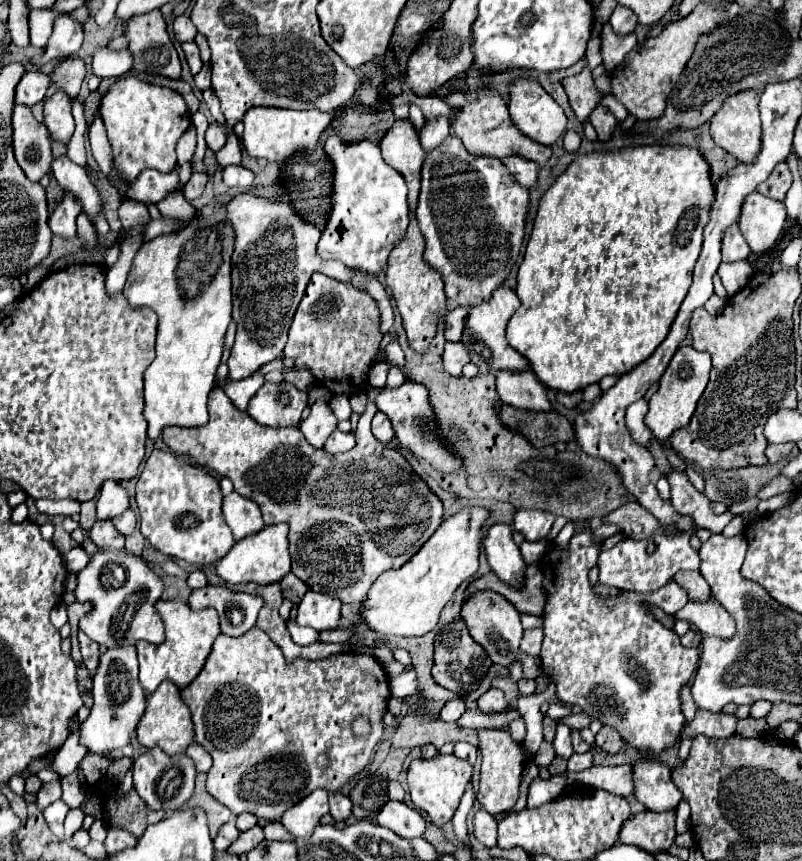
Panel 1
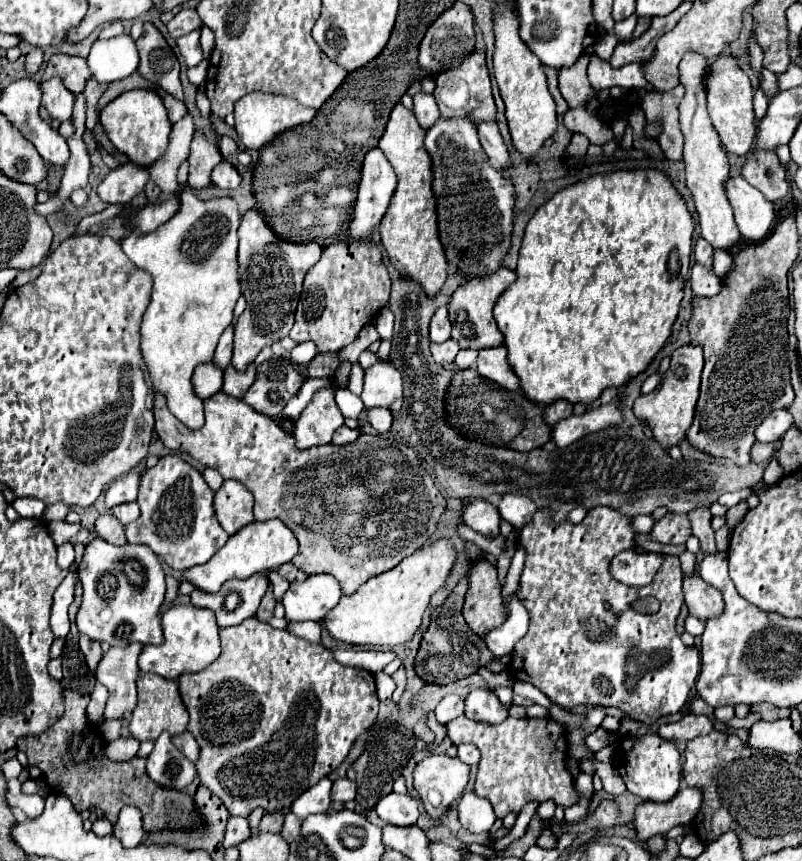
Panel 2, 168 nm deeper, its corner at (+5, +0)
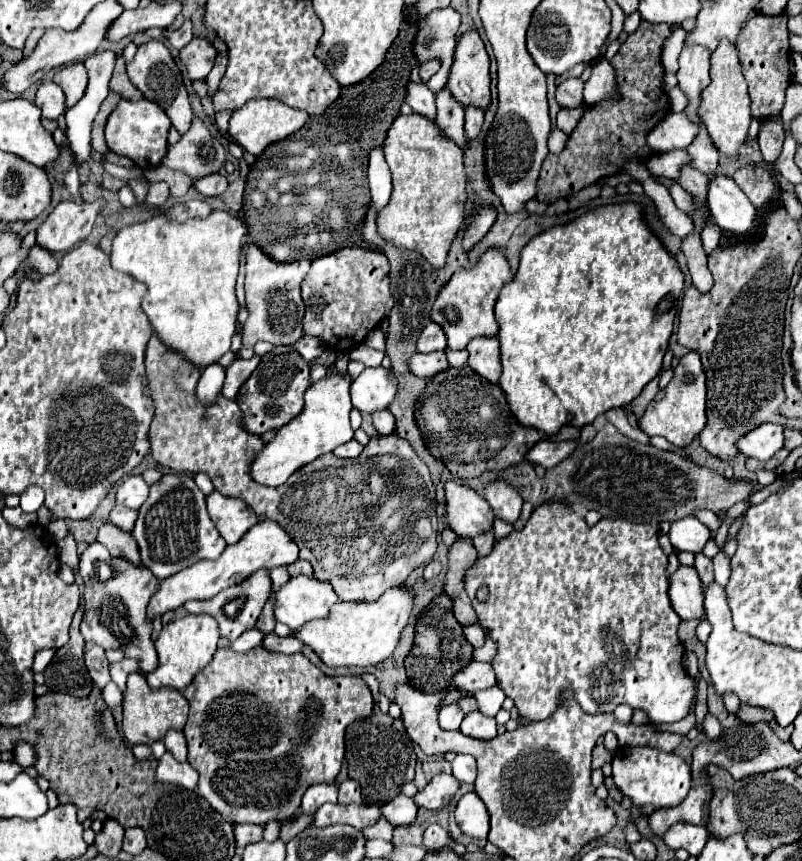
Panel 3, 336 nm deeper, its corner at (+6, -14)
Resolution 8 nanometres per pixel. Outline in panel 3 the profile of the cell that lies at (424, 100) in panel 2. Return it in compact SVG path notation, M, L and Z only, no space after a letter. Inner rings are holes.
M409 82L407 84L407 96L405 102L413 108L415 114L435 118L435 94L421 82Z

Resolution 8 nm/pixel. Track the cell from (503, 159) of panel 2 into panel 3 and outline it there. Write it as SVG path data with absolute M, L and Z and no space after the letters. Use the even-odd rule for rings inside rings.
M465 106L465 134L477 138L483 126L483 110L479 106Z

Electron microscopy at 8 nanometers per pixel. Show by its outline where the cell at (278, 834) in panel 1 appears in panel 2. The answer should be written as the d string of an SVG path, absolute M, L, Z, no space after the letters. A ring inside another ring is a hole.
M290 812L284 814L284 824L282 824L280 834L282 834L282 838L284 838L288 844L292 844L294 838L300 834L300 820L298 820L294 814L290 814Z

